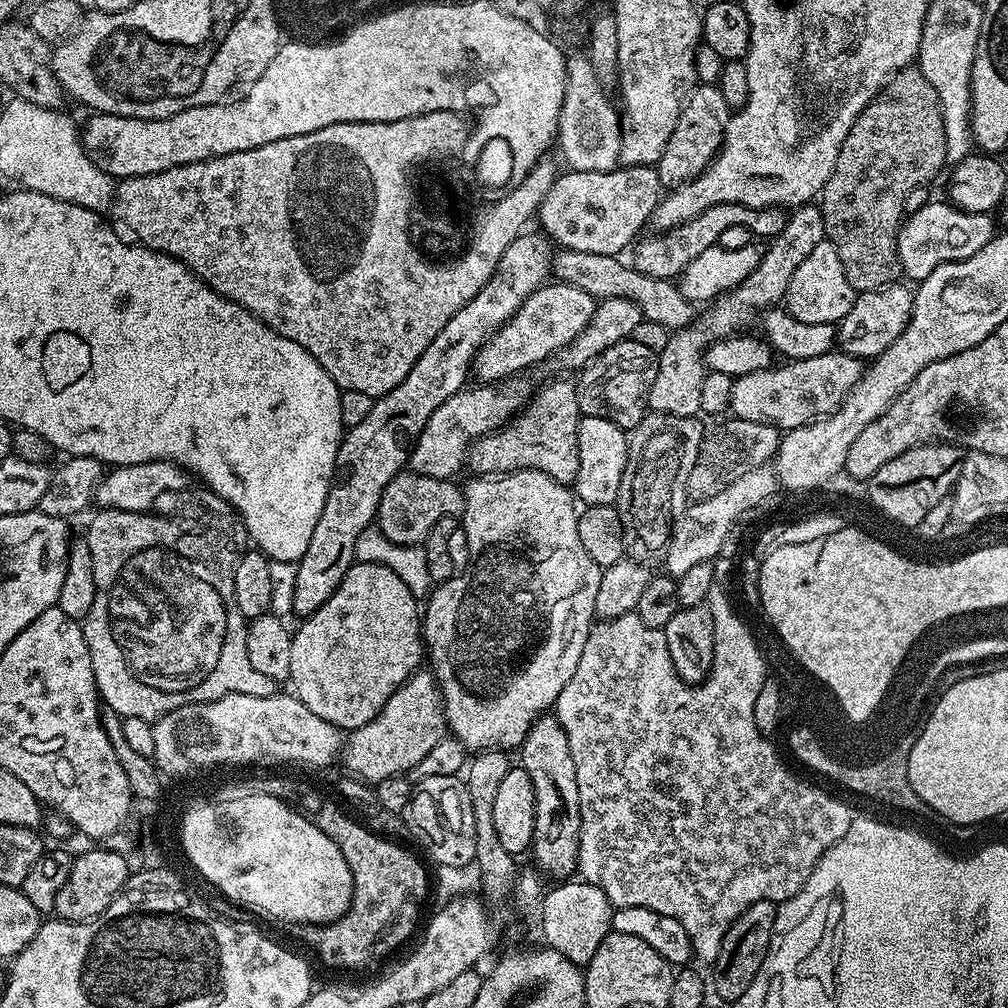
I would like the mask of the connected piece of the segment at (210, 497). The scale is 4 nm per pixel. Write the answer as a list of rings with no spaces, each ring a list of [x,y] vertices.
[[[207,490],[201,491],[200,504],[204,509],[193,516],[156,516],[146,512],[127,512],[106,508],[97,511],[96,517],[88,524],[86,539],[90,546],[90,558],[94,562],[94,606],[90,614],[82,621],[86,646],[90,650],[90,662],[94,666],[96,689],[100,691],[101,701],[115,710],[120,717],[142,718],[155,722],[167,712],[178,710],[187,704],[201,704],[222,698],[225,694],[250,694],[251,696],[271,696],[277,691],[277,681],[266,678],[259,670],[250,666],[250,657],[246,654],[246,634],[248,633],[243,614],[234,602],[234,570],[246,545],[248,532],[240,521],[240,514],[233,510],[221,496]]]

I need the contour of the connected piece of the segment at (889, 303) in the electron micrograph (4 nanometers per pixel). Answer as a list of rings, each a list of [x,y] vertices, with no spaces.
[[[903,283],[888,284],[878,291],[857,295],[849,314],[837,323],[837,347],[851,356],[872,360],[885,352],[899,338],[912,317],[913,289],[903,288]]]

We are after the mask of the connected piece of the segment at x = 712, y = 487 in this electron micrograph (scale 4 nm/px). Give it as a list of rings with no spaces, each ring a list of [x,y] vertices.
[[[728,418],[725,424],[718,425],[713,432],[711,429],[704,437],[698,462],[694,462],[694,470],[690,470],[689,497],[693,501],[705,500],[718,494],[718,490],[726,490],[726,486],[742,478],[742,474],[765,467],[780,448],[781,435],[781,429],[775,428],[772,424],[735,418]]]

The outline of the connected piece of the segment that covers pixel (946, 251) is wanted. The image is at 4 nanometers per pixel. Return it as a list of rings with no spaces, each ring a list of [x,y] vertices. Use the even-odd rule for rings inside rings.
[[[933,199],[922,210],[907,213],[896,234],[900,255],[900,267],[905,277],[919,282],[928,277],[935,268],[946,262],[958,262],[978,254],[986,242],[997,235],[998,228],[992,225],[992,216],[987,212],[964,212],[951,202]]]

